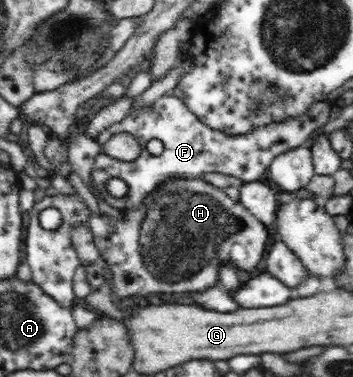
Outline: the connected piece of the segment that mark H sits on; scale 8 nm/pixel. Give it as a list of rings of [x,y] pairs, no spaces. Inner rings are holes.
[[[172,179],[157,190],[148,194],[141,206],[126,210],[122,221],[106,217],[88,217],[89,229],[94,233],[97,251],[108,263],[114,283],[112,293],[118,297],[130,295],[148,296],[148,293],[187,293],[202,292],[219,285],[219,271],[222,263],[251,272],[260,265],[266,253],[268,229],[255,215],[252,215],[240,202],[235,203],[226,197],[222,189],[216,189],[202,179]]]

